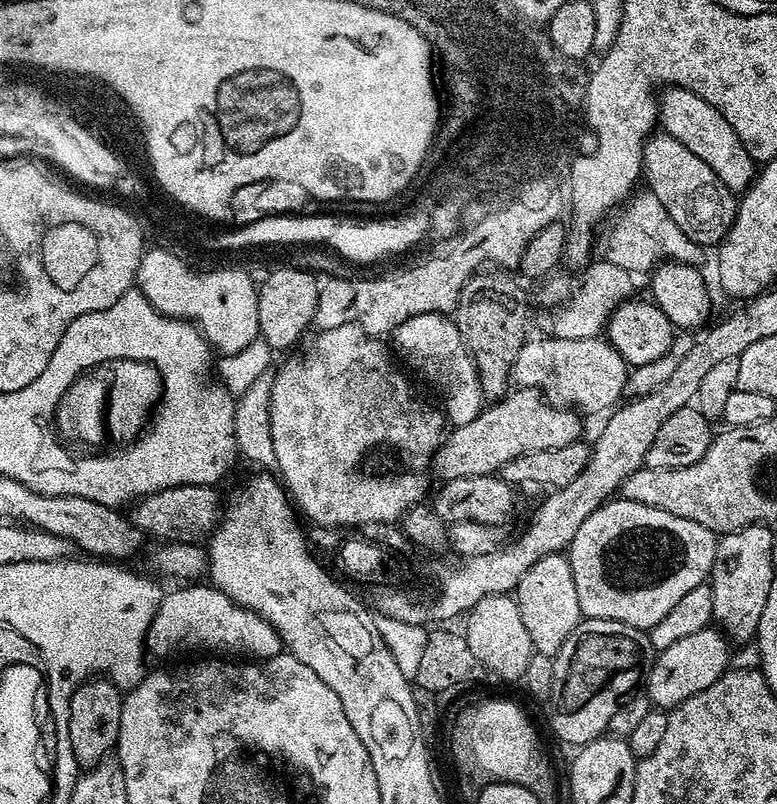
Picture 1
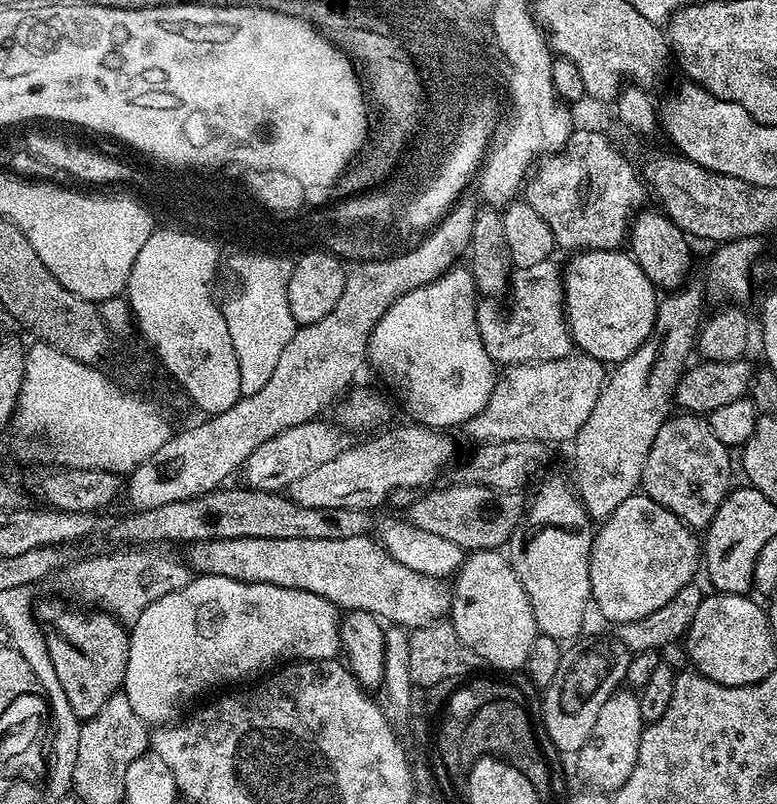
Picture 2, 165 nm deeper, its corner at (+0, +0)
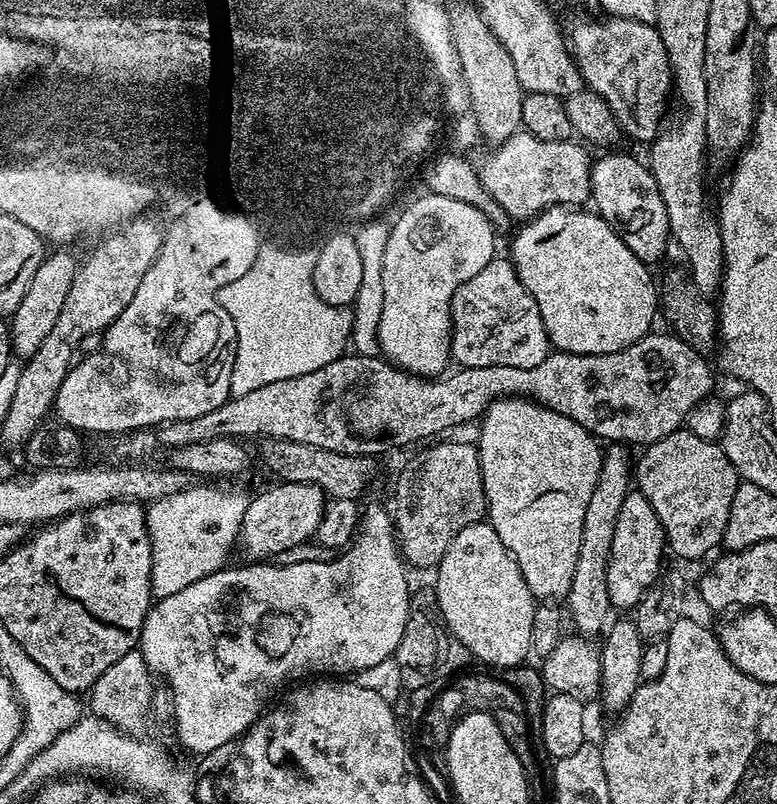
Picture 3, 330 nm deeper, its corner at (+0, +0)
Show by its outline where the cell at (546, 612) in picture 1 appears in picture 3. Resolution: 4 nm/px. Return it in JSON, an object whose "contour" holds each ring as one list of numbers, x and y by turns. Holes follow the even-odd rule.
{"contour":[[519,396,495,400,485,409,478,427,480,440,476,453,480,459,480,477,488,503,487,523,492,525,498,538,502,538,502,546,506,546,518,570,522,570,522,578,526,578,526,586,530,586,537,601,563,601,570,584,574,582,574,570,578,567,586,505,590,502,590,494,594,494,594,486,598,486,601,441,578,426,578,422,542,407,535,400]]}

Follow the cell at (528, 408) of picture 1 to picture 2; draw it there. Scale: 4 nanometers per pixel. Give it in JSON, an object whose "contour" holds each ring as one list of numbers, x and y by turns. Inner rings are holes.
{"contour":[[415,422,407,423,390,432,381,431,371,435,374,437,357,448,345,447,343,452,330,458,330,462,322,462,322,466,310,470,310,474,293,482,290,489,291,499,301,508,376,510,398,487,420,490,431,485,431,480,451,462,452,455,456,452,456,444,448,437,451,435,447,431,426,428]]}

